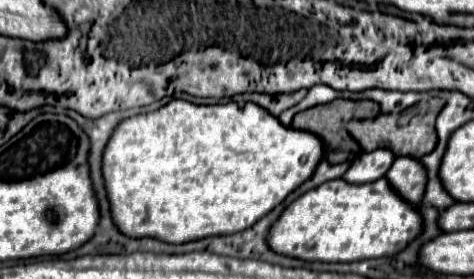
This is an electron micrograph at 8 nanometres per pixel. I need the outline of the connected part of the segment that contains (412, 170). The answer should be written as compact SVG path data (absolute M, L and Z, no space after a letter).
M396 158L386 172L392 188L410 204L420 204L424 198L424 186L428 182L424 164L416 158Z

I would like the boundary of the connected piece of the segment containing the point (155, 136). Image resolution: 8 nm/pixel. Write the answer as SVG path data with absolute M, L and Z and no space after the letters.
M170 100L156 112L124 120L112 134L102 160L102 172L116 228L132 238L152 236L170 244L184 244L218 234L236 234L254 226L262 216L286 200L290 192L310 180L324 158L324 142L306 130L284 126L274 114L246 102L198 106Z

